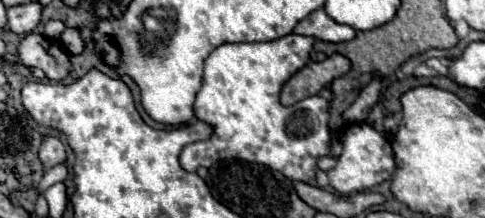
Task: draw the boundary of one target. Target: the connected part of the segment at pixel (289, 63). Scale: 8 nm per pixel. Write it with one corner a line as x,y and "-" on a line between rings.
286,35
266,43
224,43
216,47
210,57
204,61
204,81
202,89
196,95
194,113
200,121
212,127
212,135
204,141
186,145
180,153
180,165
186,171
196,171
198,167
210,169
214,165
214,139
216,139
216,159
242,159
250,163
260,163
280,171
284,177
312,183
316,179
316,161
330,155
330,127
328,127
328,102
315,95
301,101
302,107
282,107
280,91
282,85
300,71
310,55
314,45
312,37

